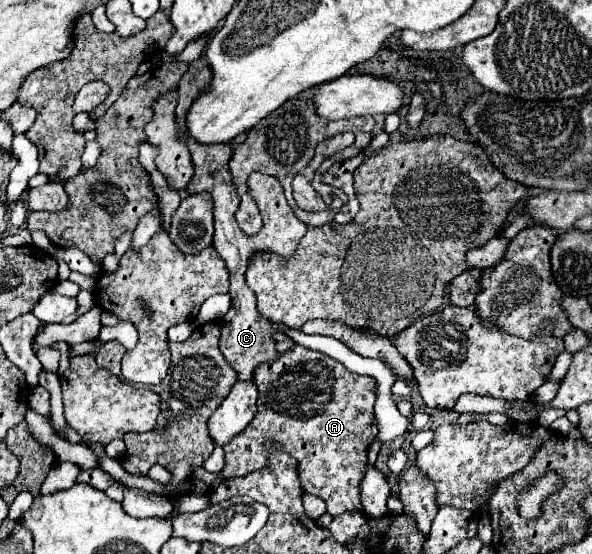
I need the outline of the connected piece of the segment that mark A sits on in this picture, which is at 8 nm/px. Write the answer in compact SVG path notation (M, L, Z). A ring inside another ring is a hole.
M303 346L293 348L293 352L285 352L285 356L273 364L263 364L257 368L257 372L253 372L253 380L259 390L257 414L243 432L233 436L223 446L225 466L221 474L225 478L235 478L269 466L269 451L265 450L265 444L268 441L281 442L281 446L299 460L303 492L319 496L327 504L327 512L331 516L345 510L361 510L359 482L367 466L367 448L377 436L377 420L373 410L377 400L377 380L349 372L341 362L329 358L327 354Z

